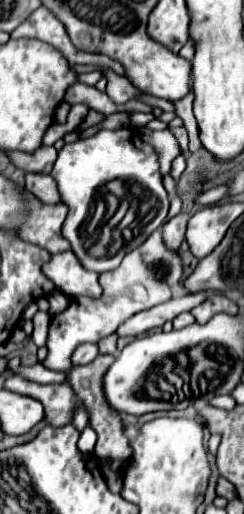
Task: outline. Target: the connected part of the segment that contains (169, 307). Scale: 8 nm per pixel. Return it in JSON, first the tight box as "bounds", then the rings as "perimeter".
{"bounds":[117,292,207,336],"perimeter":[[[205,292],[175,296],[173,300],[169,300],[165,304],[153,306],[149,310],[143,310],[143,312],[135,314],[133,318],[125,320],[117,328],[117,336],[141,336],[141,334],[145,334],[145,332],[149,332],[153,328],[161,328],[167,320],[173,320],[181,312],[189,312],[191,308],[199,306],[205,300],[207,300]]]}

